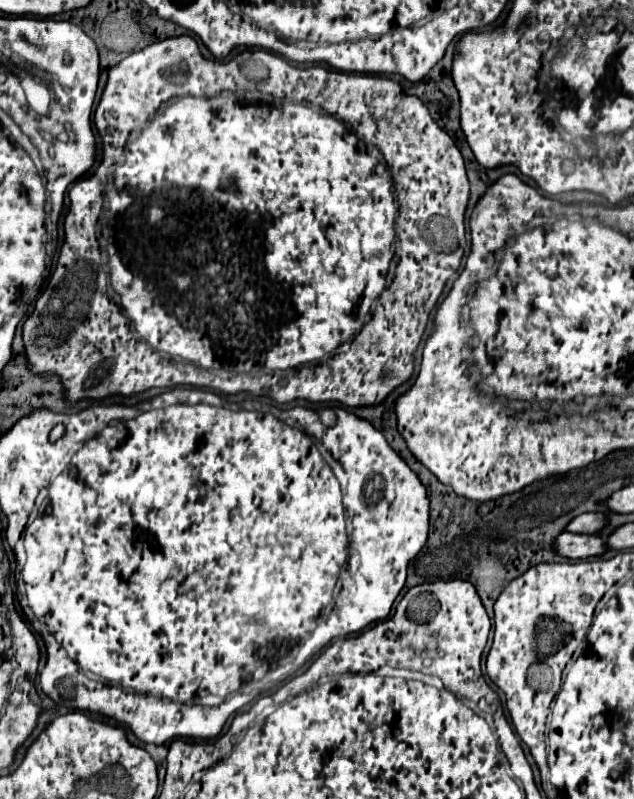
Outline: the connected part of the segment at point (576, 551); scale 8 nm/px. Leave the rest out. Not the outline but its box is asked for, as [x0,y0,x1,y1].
[552,532,606,560]

